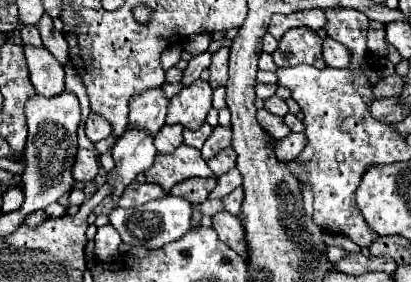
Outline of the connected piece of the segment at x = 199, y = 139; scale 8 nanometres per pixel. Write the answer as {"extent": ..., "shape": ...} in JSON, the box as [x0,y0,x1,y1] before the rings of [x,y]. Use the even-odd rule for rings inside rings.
{"extent":[184,124,212,150],"shape":[[[202,124],[198,130],[184,130],[184,144],[200,150],[210,134],[212,134],[212,126],[210,124]]]}

